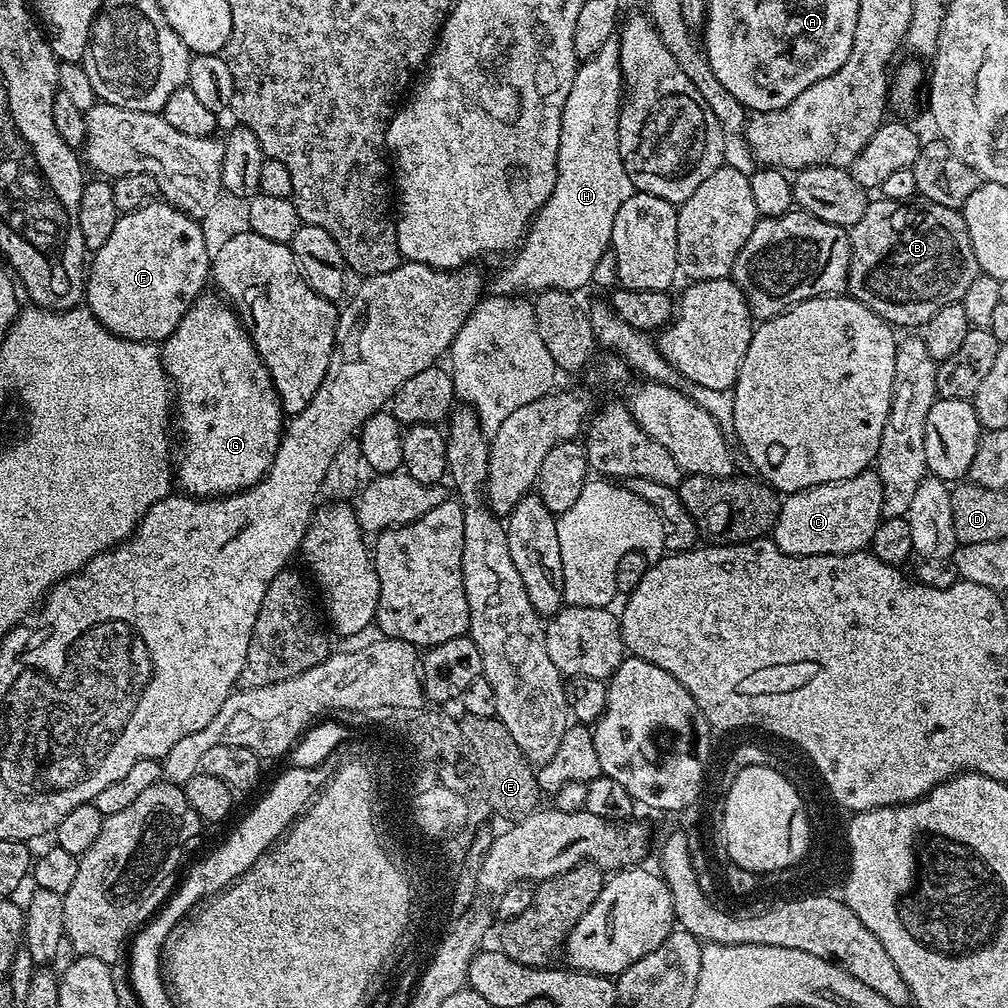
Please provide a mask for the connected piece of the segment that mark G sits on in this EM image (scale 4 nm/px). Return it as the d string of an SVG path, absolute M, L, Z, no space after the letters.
M201 294L199 298L192 304L190 310L182 318L182 322L178 322L178 326L174 330L174 334L170 334L162 341L160 348L160 357L164 363L164 369L169 380L174 385L174 420L180 423L180 444L178 440L178 463L174 468L174 476L178 481L178 488L181 493L197 498L215 498L218 496L230 496L234 492L244 492L250 486L254 486L260 480L267 476L272 463L276 457L276 451L280 448L280 437L282 429L286 424L286 413L280 407L280 395L276 393L274 382L270 378L270 374L266 370L266 366L262 362L262 358L258 354L258 350L254 346L254 342L248 336L248 331L244 329L237 316L235 308L224 299L223 295L208 296L209 294Z

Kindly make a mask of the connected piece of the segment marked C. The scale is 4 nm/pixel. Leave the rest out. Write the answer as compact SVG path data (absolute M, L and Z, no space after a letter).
M875 470L785 495L770 536L791 556L845 556L865 551L884 516L884 487Z

